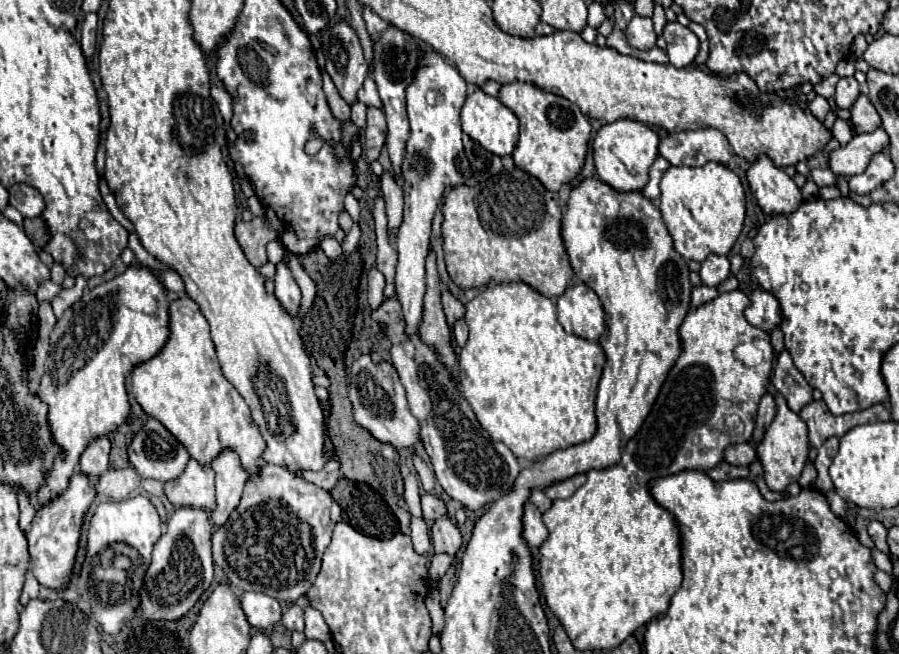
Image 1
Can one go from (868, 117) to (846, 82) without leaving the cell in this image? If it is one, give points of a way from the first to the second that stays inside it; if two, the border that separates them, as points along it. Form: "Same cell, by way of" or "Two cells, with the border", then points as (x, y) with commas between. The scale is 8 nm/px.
Two cells, with the border (850, 110), (850, 108), (853, 106), (853, 103), (855, 103), (855, 101), (857, 100), (857, 97), (859, 97), (859, 95), (864, 90)

